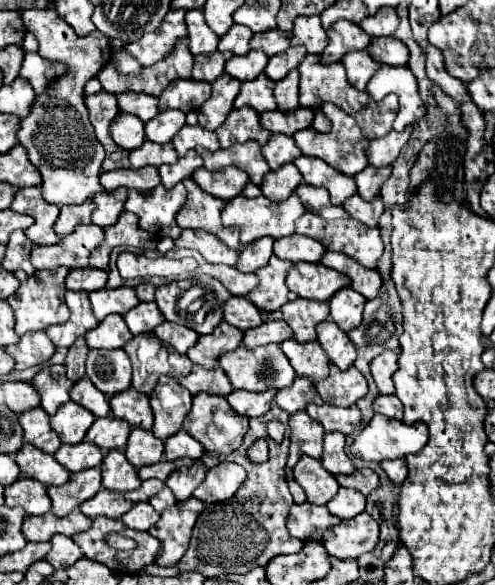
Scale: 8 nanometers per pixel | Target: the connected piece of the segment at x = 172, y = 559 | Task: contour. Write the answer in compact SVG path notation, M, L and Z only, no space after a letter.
M189 498L167 508L161 514L159 522L153 528L149 528L149 534L161 540L161 556L157 556L155 560L157 566L175 566L181 560L189 546L195 520L203 510L205 504L201 504L201 500Z

